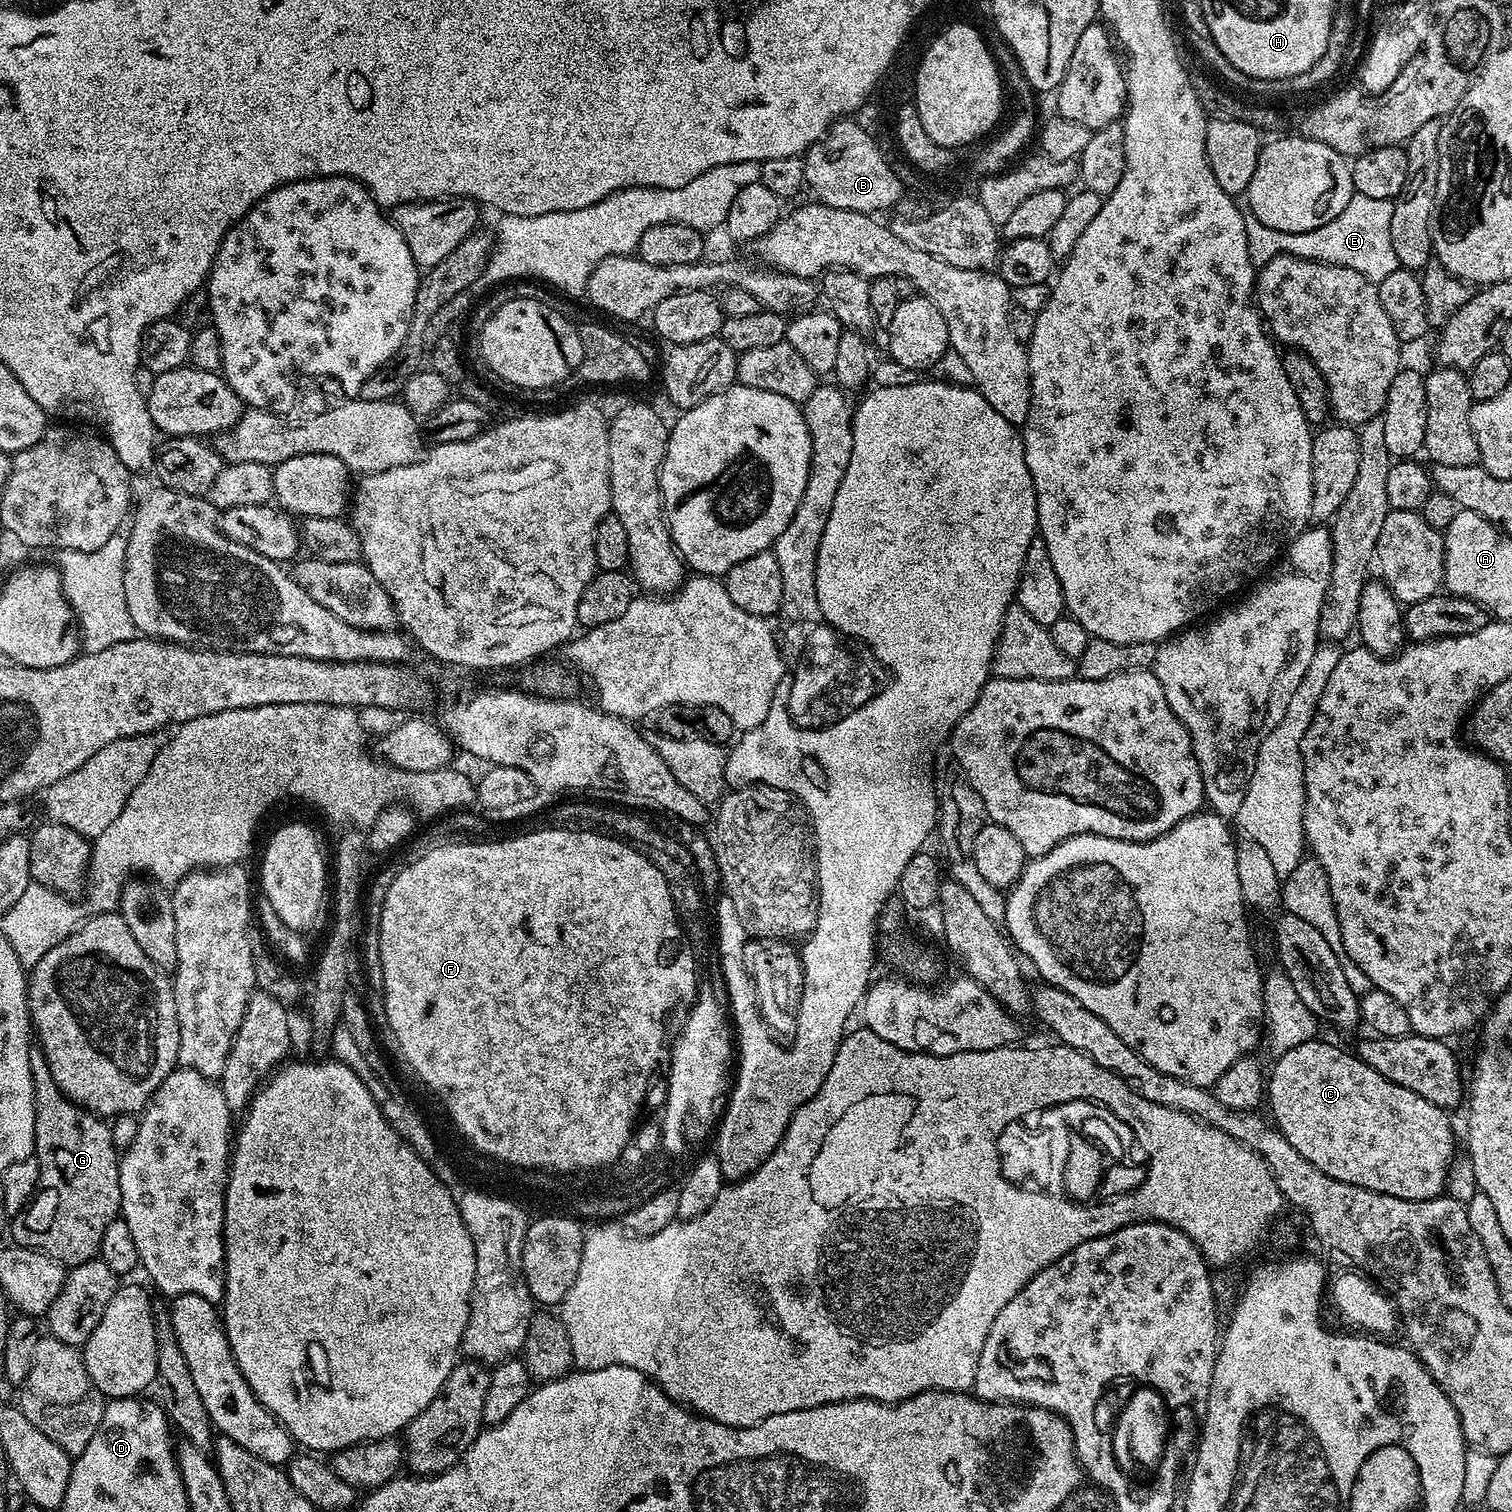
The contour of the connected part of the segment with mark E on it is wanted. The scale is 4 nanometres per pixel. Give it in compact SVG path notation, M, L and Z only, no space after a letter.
M1356 192L1350 198L1346 210L1342 210L1342 214L1338 214L1338 218L1334 218L1334 222L1326 222L1326 226L1318 226L1318 230L1310 230L1309 232L1299 234L1274 230L1270 226L1258 222L1258 218L1248 214L1244 218L1248 253L1253 265L1256 266L1263 266L1263 264L1270 262L1275 256L1298 253L1302 260L1321 260L1323 264L1346 266L1347 268L1358 270L1358 274L1362 274L1368 280L1379 282L1382 278L1386 278L1386 274L1394 274L1394 270L1400 267L1398 258L1394 254L1394 242L1390 242L1391 217L1392 201L1383 200L1382 198L1366 198L1366 194L1361 192Z

